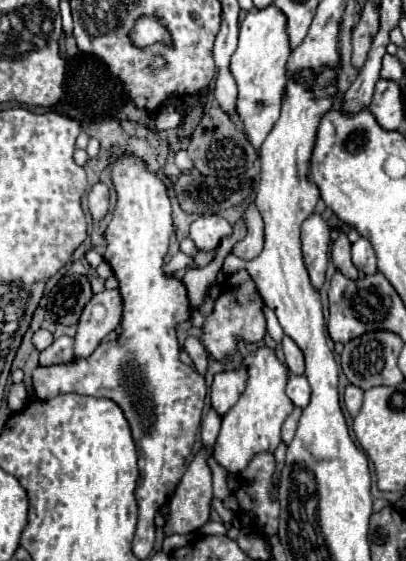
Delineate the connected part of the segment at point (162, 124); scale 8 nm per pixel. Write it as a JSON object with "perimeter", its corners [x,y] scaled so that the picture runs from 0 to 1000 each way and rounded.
{"perimeter":[[[394,201],[379,216],[374,216],[374,226],[384,234],[414,234],[414,230],[433,230],[443,219],[443,201]]]}

